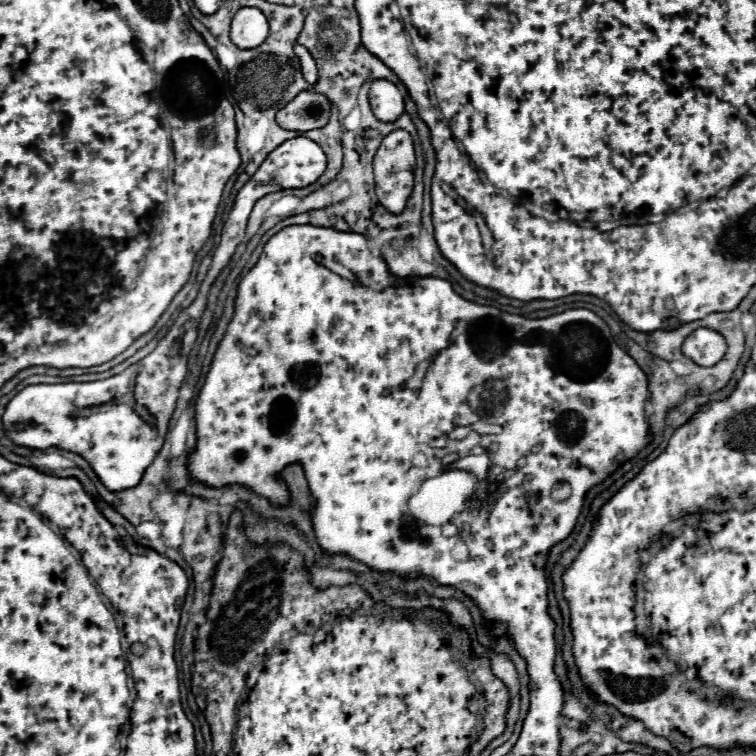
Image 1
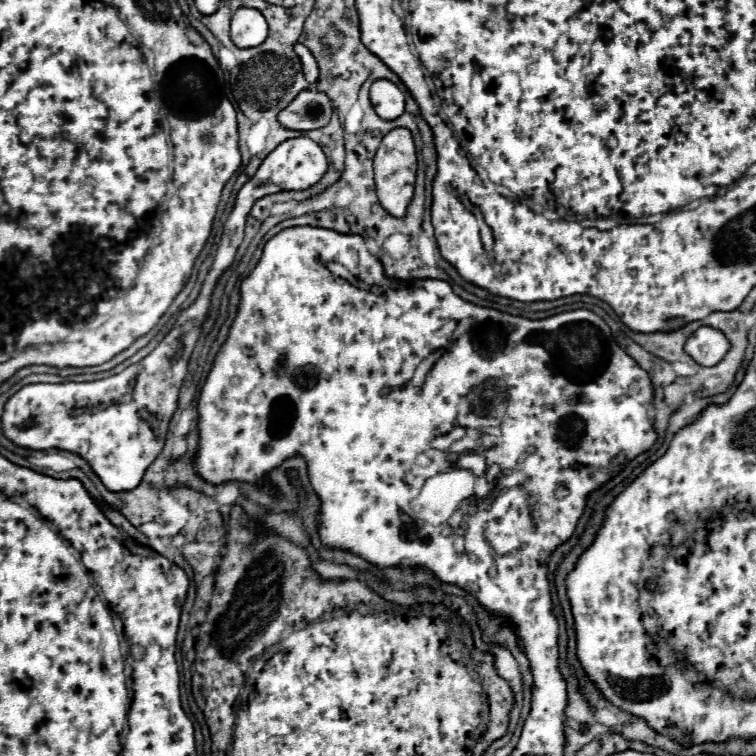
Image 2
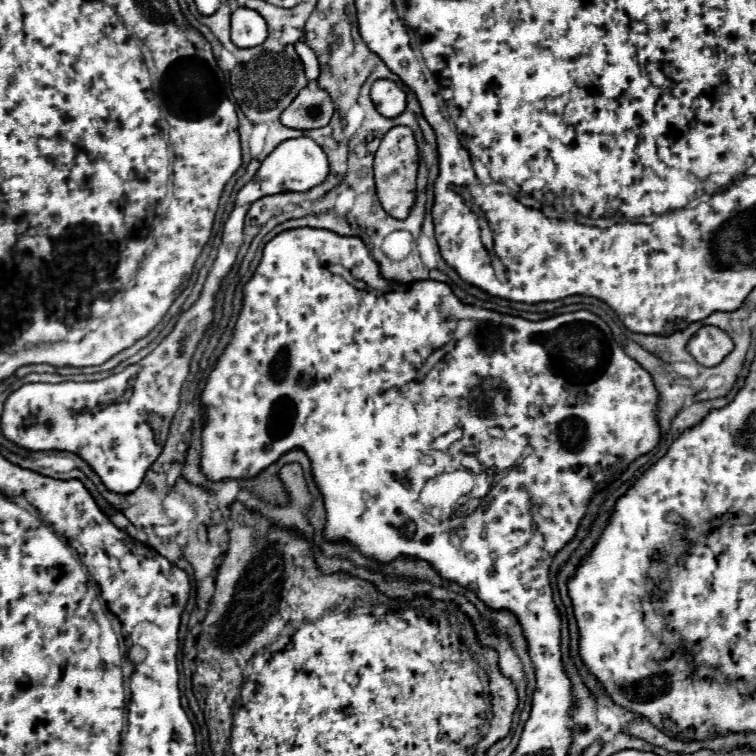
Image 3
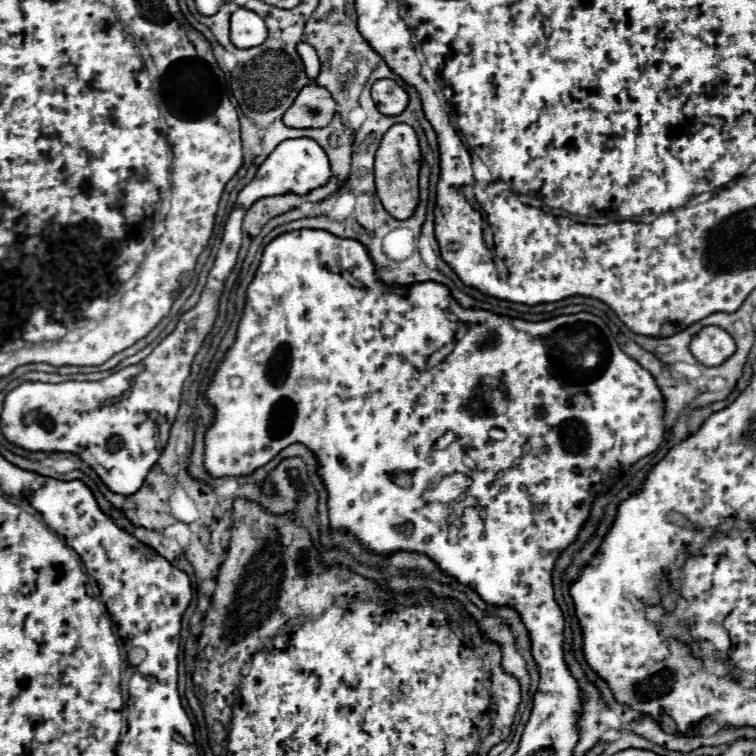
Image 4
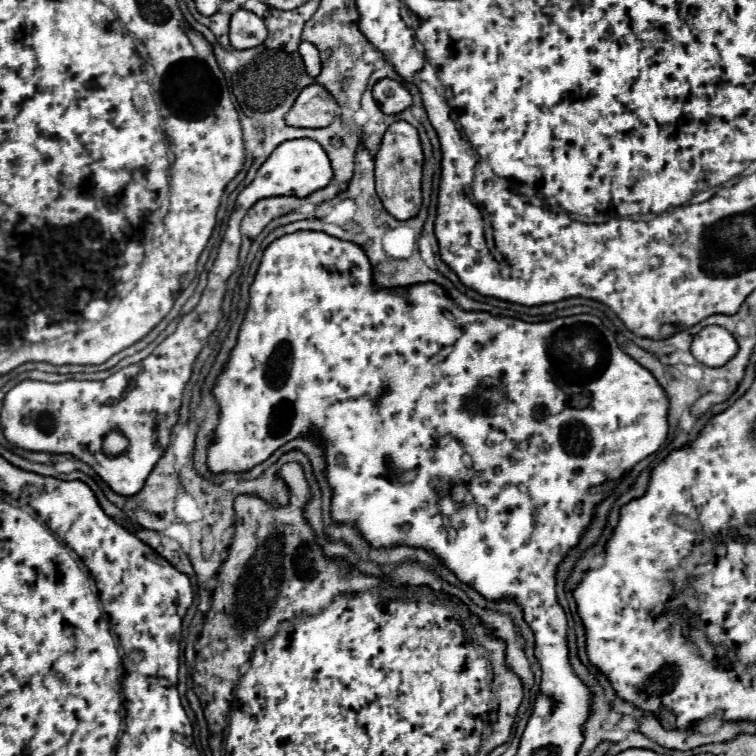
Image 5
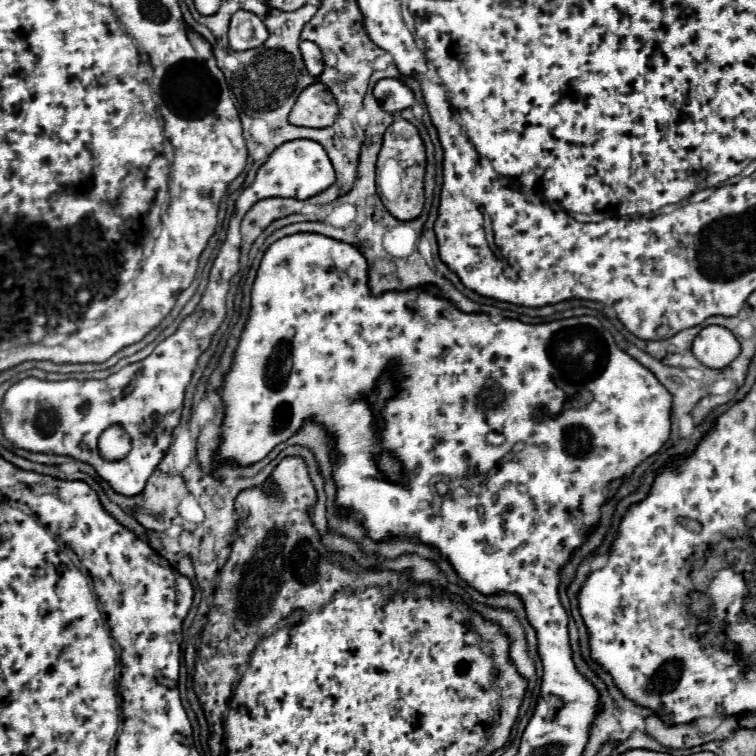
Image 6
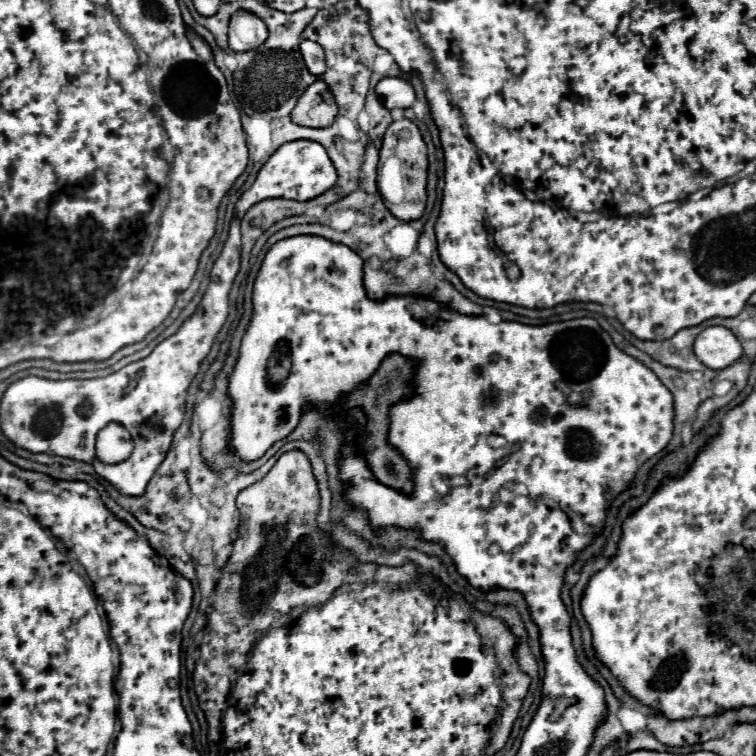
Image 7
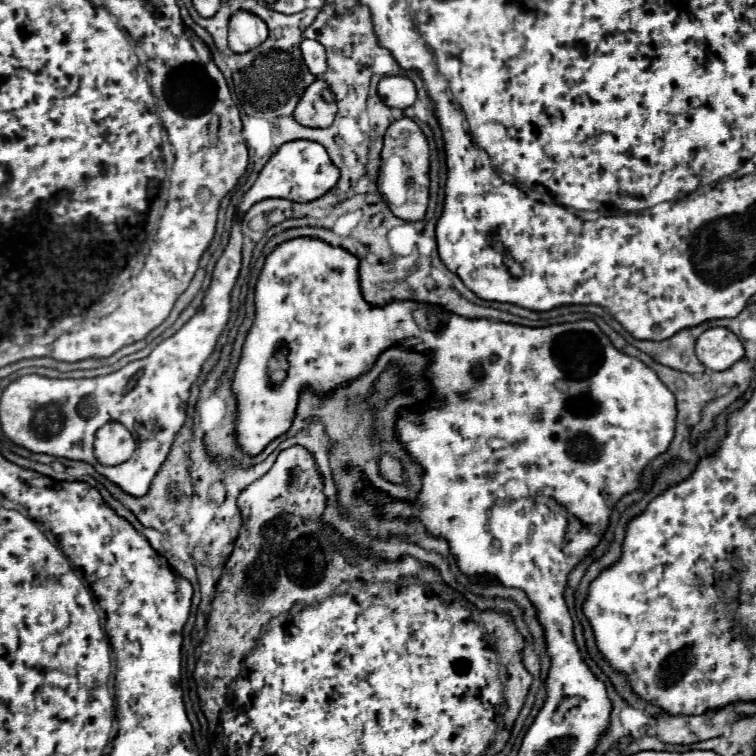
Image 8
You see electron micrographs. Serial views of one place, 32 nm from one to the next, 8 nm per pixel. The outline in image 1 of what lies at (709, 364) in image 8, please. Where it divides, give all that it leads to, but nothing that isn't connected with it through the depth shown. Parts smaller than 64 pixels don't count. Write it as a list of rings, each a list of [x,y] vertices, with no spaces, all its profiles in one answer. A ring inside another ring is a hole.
[[[698,328],[684,340],[682,352],[698,366],[714,366],[724,356],[726,342],[722,334],[710,328]]]

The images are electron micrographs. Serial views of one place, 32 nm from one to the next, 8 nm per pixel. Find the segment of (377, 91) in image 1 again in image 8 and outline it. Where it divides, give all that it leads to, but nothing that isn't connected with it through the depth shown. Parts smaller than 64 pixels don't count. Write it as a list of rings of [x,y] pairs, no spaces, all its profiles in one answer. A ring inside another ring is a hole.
[[[386,76],[378,84],[378,96],[388,108],[406,110],[416,100],[416,88],[406,76]]]

